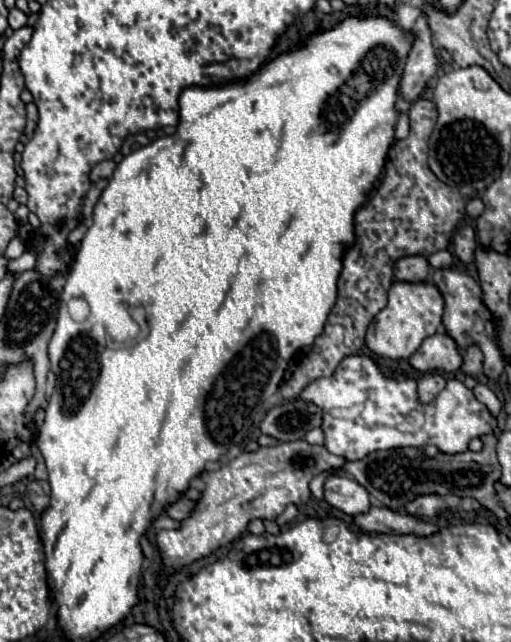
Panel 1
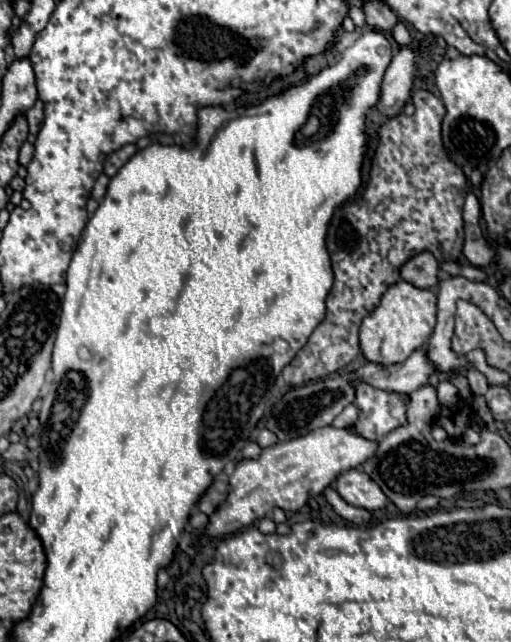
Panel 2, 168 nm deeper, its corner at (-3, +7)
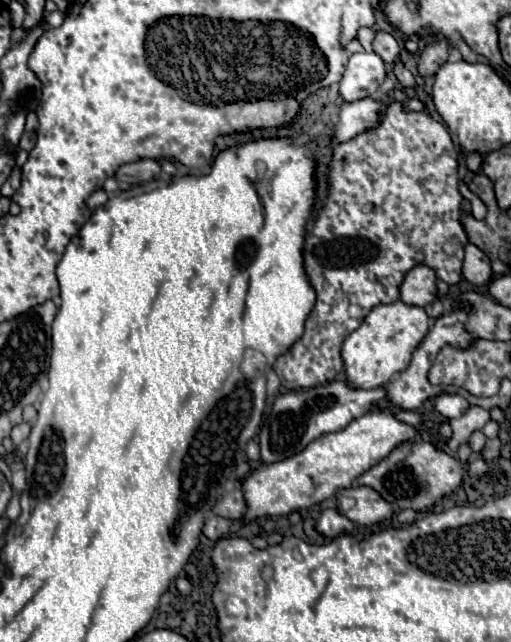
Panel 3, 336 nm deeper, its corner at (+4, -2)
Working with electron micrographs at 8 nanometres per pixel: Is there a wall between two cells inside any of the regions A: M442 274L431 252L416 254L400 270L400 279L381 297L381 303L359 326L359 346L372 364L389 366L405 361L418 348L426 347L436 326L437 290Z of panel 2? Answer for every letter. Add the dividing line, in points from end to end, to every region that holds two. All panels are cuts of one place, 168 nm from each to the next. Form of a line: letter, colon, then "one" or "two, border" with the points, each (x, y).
A: two, border (400, 279), (422, 289), (431, 288), (434, 290)

